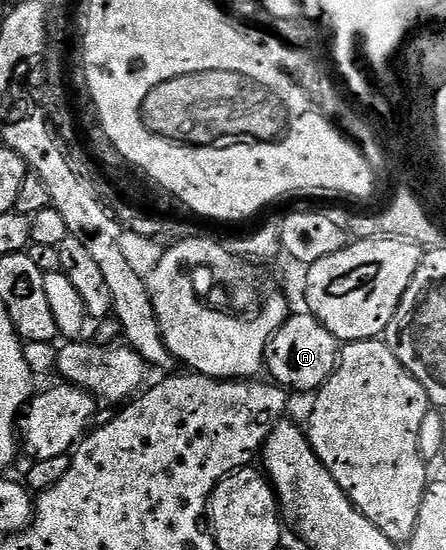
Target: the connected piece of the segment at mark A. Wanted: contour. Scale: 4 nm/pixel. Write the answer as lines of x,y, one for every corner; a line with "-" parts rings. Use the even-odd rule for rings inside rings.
288,315
287,320
277,329
267,343
265,372
274,383
299,392
314,393
333,374
339,360
340,341
317,317
-
271,375
271,376
270,376

